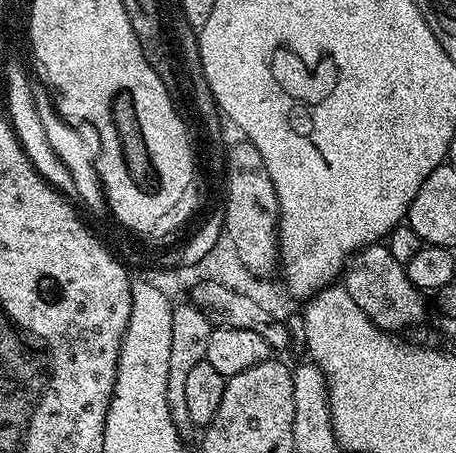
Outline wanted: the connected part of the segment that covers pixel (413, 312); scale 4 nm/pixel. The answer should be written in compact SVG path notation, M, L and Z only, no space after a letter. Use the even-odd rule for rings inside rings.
M388 244L368 245L354 253L343 273L345 290L355 299L359 311L371 319L371 323L386 331L412 330L425 321L425 297L422 290L417 289L405 274L405 266L391 255Z

